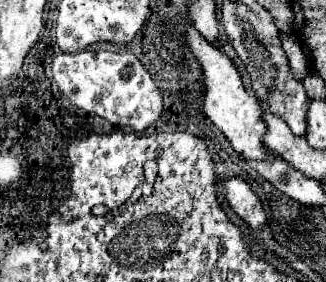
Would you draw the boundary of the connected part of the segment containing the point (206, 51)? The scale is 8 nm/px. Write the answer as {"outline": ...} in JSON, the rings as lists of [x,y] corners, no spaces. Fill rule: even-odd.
{"outline":[[[190,26],[184,32],[184,40],[204,74],[204,86],[206,86],[206,94],[204,94],[204,102],[202,102],[204,114],[212,120],[214,126],[218,126],[218,130],[228,138],[228,142],[232,144],[232,148],[236,152],[240,152],[252,160],[264,158],[266,152],[270,152],[270,150],[260,140],[266,130],[266,124],[260,120],[260,106],[256,104],[256,96],[252,96],[248,90],[244,90],[244,84],[240,82],[240,74],[236,72],[236,68],[232,66],[228,56],[224,56],[218,48],[208,44],[196,28]]]}

